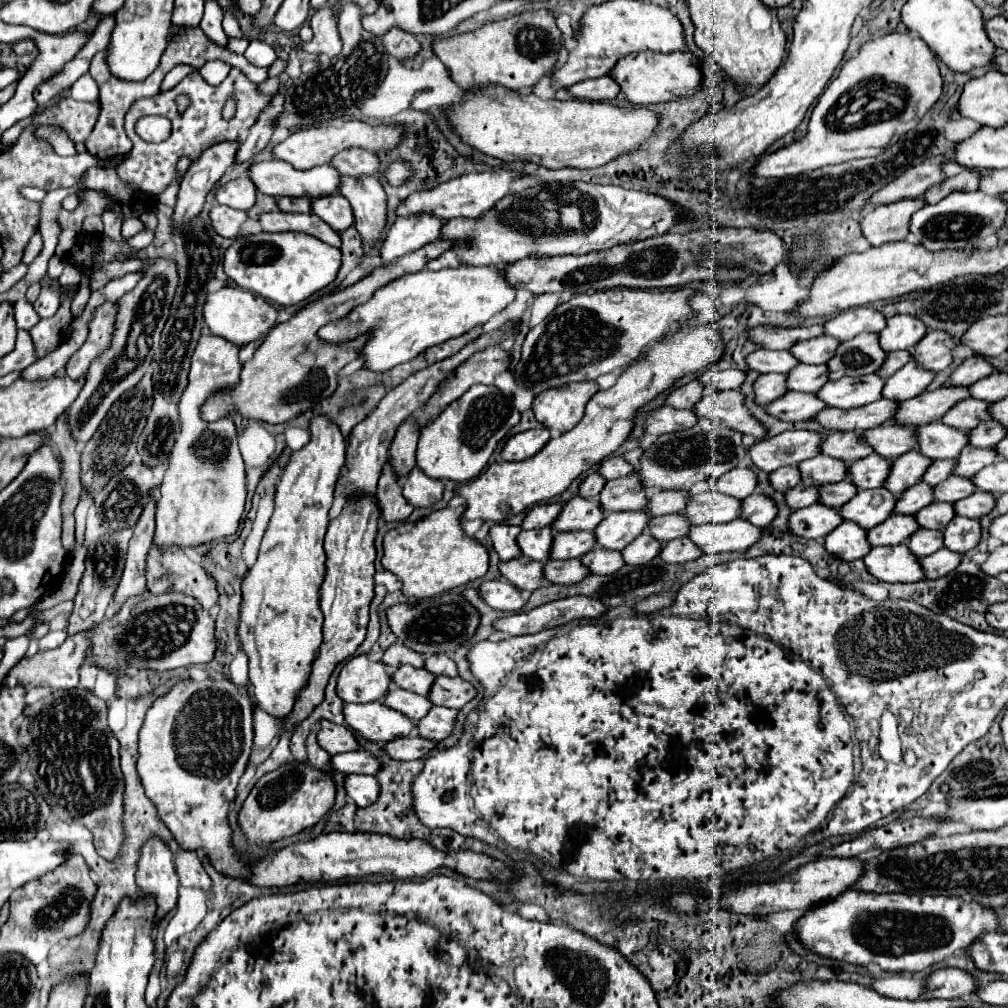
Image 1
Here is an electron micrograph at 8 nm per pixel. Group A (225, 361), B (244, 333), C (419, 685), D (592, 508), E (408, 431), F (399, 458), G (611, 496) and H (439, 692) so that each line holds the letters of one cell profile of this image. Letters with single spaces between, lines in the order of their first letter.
A
B
C
D
E F
G
H

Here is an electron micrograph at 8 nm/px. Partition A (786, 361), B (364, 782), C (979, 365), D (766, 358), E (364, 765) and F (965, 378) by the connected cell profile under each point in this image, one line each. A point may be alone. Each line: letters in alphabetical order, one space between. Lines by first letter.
A D
B
C F
E

